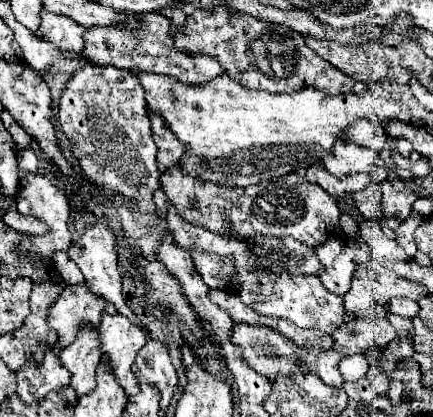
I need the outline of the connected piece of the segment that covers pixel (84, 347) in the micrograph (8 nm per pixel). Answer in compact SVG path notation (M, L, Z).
M97 329L79 331L73 345L59 353L63 367L71 373L71 387L77 397L87 395L95 389L95 371L99 365L99 339Z

